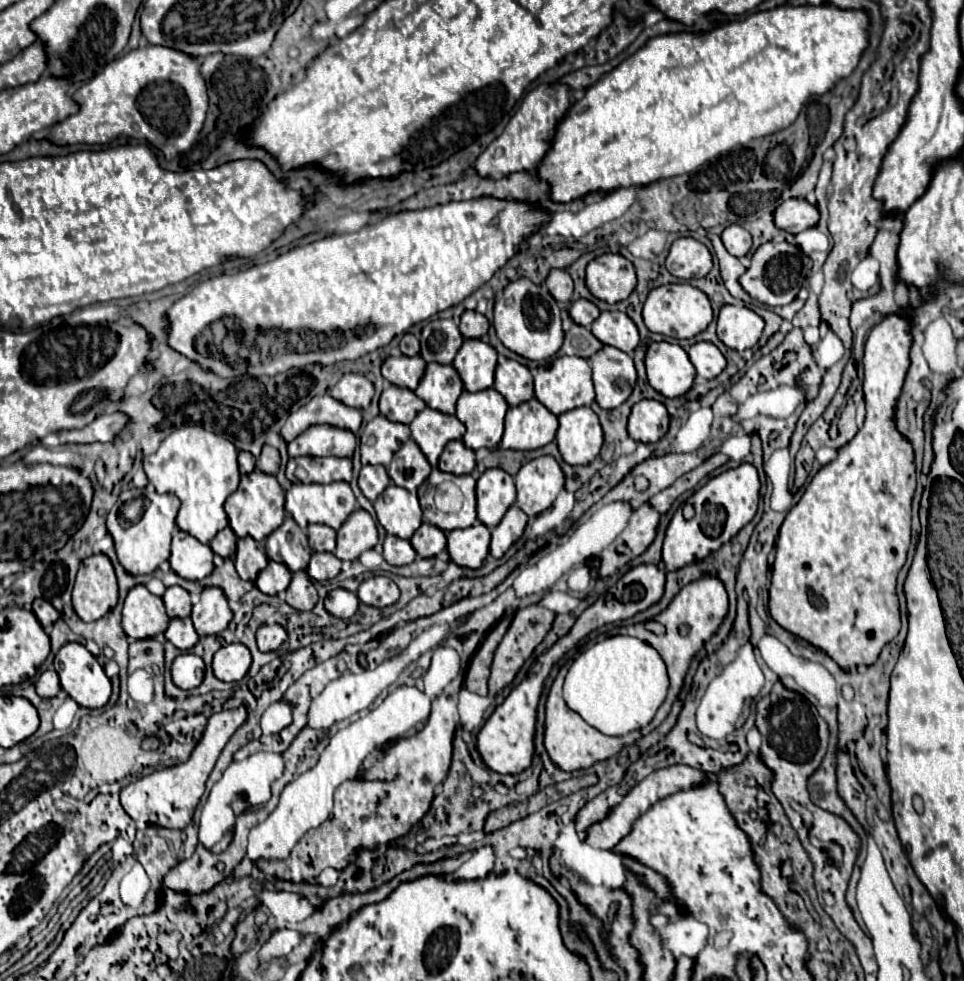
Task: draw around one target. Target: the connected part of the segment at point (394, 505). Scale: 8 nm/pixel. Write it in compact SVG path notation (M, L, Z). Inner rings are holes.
M389 485L381 497L373 503L377 521L385 527L387 533L401 539L409 539L422 524L422 510L416 493Z

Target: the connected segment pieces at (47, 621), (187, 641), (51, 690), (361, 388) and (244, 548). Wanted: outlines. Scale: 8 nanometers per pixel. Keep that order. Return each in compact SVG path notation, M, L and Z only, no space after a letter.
M35 599L33 601L33 613L35 613L35 617L39 619L39 623L47 631L49 631L49 625L53 625L53 621L57 621L57 617L59 617L59 613L55 611L55 607L49 601L45 601L45 599Z
M185 617L185 619L171 619L169 627L165 631L165 637L167 637L167 641L171 641L181 651L191 649L199 641L199 635L197 635L197 631L195 631L195 627L193 627L189 617Z
M45 671L45 673L37 679L35 689L37 689L37 695L39 695L39 697L55 697L55 695L61 691L57 673L55 673L55 671Z
M345 373L341 381L331 389L331 397L361 411L367 409L373 399L373 383L365 375Z
M243 537L237 541L235 569L241 579L255 581L257 575L267 567L267 563L267 553L259 541L253 541L251 537Z

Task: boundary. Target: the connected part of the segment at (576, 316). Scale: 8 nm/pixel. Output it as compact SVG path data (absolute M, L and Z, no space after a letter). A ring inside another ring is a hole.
M577 299L577 301L573 301L571 303L571 307L569 307L569 315L573 317L573 321L577 323L577 325L583 325L583 327L591 327L591 323L599 317L599 309L597 309L597 305L593 305L591 301L587 301L587 299Z

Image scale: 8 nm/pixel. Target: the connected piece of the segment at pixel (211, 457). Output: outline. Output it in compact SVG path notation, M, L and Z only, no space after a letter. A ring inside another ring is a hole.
M183 425L161 443L157 453L143 459L147 479L157 493L173 493L179 497L179 529L187 531L201 543L209 543L229 525L223 503L239 487L237 455L237 447L223 435L205 431L201 425Z

